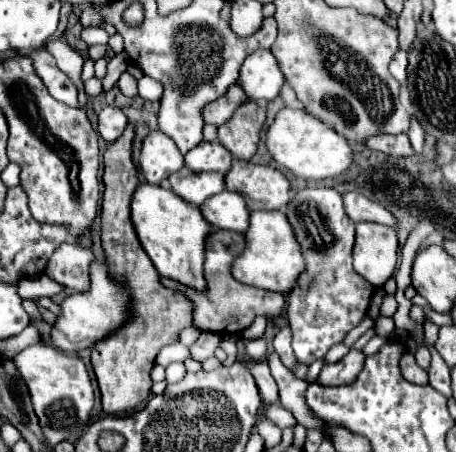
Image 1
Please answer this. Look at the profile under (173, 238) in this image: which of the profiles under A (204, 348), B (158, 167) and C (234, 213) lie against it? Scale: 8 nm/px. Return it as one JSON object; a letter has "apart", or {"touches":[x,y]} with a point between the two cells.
{"A":"apart","B":{"touches":[155,183]},"C":{"touches":[204,218]}}

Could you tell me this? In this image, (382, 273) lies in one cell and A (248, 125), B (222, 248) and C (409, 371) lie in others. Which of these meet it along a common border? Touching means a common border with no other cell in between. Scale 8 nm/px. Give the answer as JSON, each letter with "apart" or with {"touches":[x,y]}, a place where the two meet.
{"A":"apart","B":"apart","C":"apart"}

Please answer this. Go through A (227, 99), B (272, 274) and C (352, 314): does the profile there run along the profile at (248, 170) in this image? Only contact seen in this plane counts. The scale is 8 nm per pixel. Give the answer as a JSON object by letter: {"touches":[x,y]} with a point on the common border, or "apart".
{"A":"apart","B":{"touches":[266,209]},"C":{"touches":[288,202]}}

